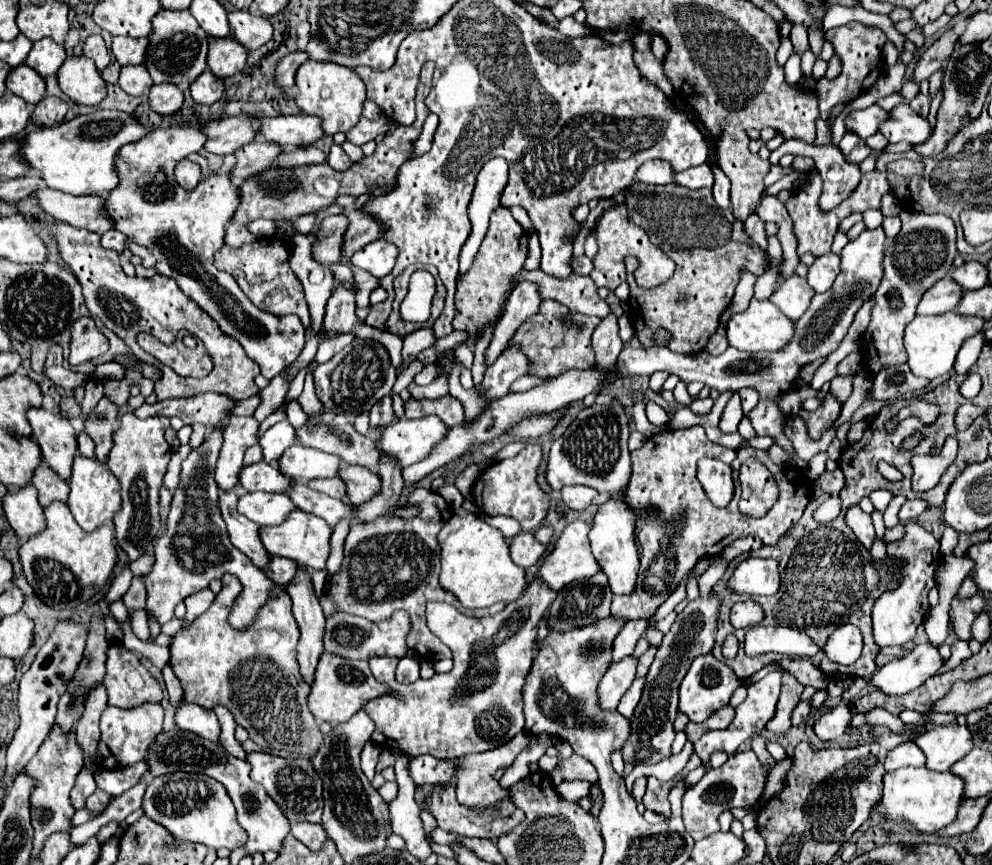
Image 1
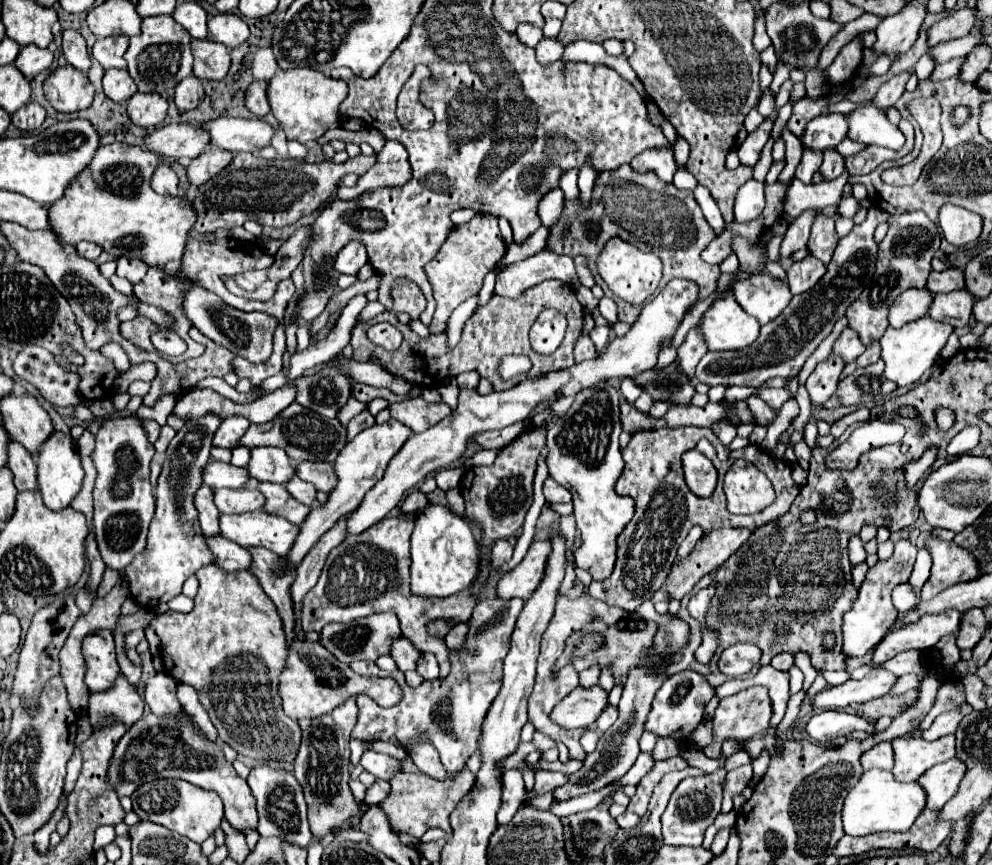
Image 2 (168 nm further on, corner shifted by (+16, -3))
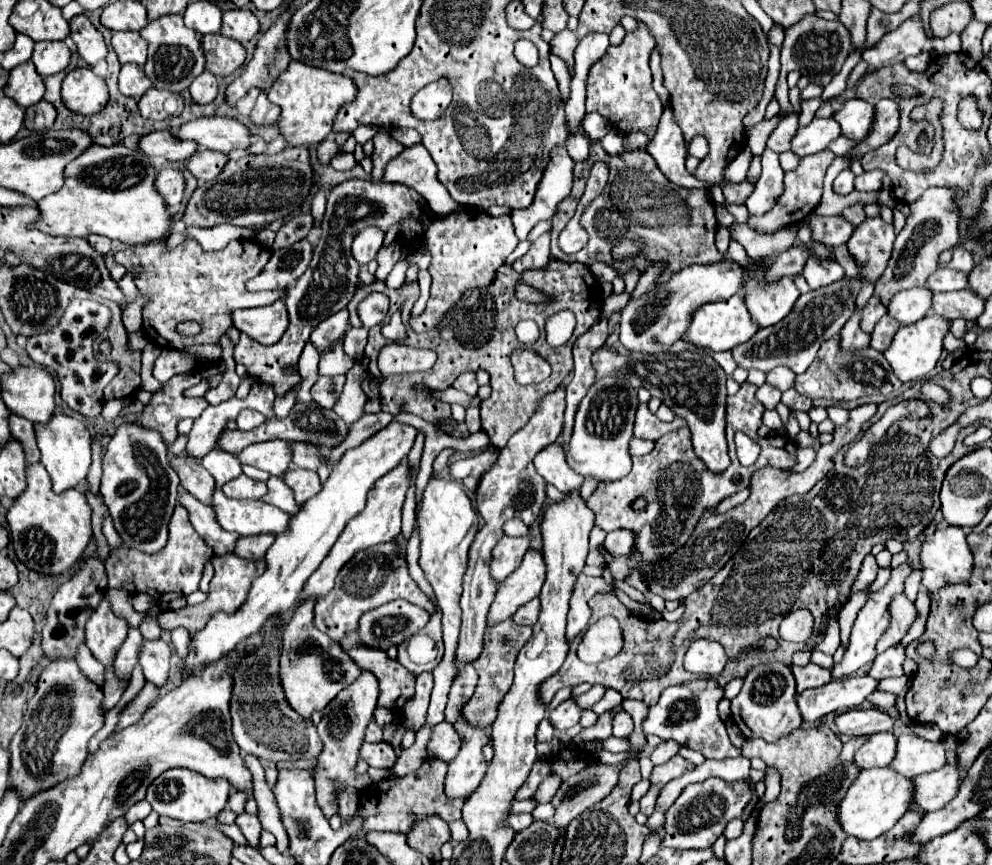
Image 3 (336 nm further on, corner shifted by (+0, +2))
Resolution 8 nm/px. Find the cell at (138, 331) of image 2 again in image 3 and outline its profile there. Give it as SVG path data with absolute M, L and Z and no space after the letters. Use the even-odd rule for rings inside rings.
M188 239L174 249L164 249L164 241L136 245L116 253L116 263L126 269L142 267L142 275L136 285L142 293L150 295L150 303L144 309L144 331L148 335L158 335L156 339L170 349L184 349L190 345L216 344L230 327L230 311L234 307L262 307L276 301L284 301L288 289L278 289L270 293L248 293L244 283L259 274L272 251L260 247L256 241L230 241L222 251L204 251L198 241ZM180 319L196 319L202 325L202 333L196 337L180 337L176 333L176 323Z

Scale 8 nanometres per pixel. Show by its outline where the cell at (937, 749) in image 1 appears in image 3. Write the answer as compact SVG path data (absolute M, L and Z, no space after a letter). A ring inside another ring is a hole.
M900 735L898 737L898 753L892 761L892 767L912 779L922 773L936 771L946 765L946 749L942 741L926 741L916 735Z

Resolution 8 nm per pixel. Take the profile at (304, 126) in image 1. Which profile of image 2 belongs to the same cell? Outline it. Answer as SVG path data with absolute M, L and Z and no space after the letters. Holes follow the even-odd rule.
M216 118L204 122L202 128L210 134L210 146L236 152L258 152L270 144L274 128L260 118Z

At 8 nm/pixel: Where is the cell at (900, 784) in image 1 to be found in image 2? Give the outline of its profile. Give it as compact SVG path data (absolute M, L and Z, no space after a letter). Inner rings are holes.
M866 770L856 786L848 792L842 808L842 828L848 836L868 836L876 832L902 832L912 826L924 810L926 792L918 782L896 782L886 770Z

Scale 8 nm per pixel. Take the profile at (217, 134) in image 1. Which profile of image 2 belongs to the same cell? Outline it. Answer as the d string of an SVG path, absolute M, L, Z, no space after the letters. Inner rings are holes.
M168 124L144 138L142 148L152 150L152 154L170 160L192 160L204 152L208 146L208 134L202 128L190 124Z

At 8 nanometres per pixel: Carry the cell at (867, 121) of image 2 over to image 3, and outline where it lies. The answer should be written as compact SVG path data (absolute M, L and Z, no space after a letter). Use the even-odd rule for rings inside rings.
M848 99L840 111L834 115L840 121L842 135L864 141L874 125L874 105L864 99Z

